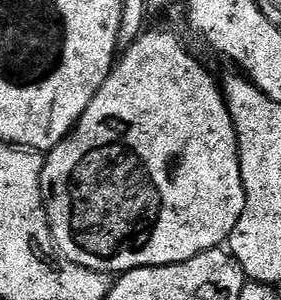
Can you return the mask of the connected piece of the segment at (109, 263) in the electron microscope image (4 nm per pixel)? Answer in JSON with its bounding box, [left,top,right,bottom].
[41,30,245,273]

